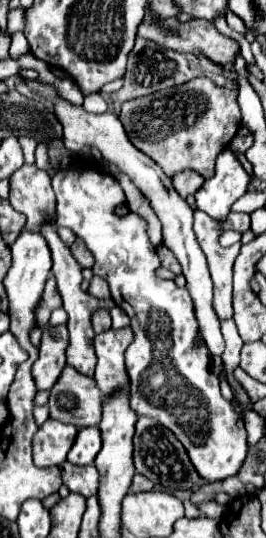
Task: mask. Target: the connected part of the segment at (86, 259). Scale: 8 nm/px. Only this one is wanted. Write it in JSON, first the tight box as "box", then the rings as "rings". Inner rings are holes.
{"box":[71,238,93,268],"rings":[[[75,238],[73,246],[71,246],[71,252],[73,252],[75,260],[77,260],[83,268],[91,268],[91,266],[93,266],[93,256],[87,252],[87,248],[85,248],[85,244],[83,244],[81,238]]]}

